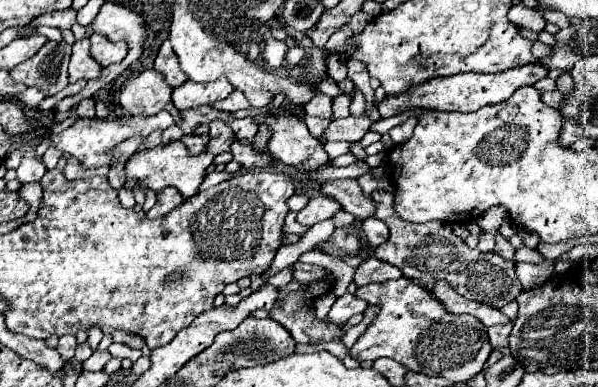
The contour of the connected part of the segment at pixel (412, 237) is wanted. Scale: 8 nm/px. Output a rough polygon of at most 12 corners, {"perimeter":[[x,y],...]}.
{"perimeter":[[391,191],[375,217],[381,261],[417,285],[447,281],[501,309],[523,291],[515,265],[469,249],[451,223],[401,219]]}

